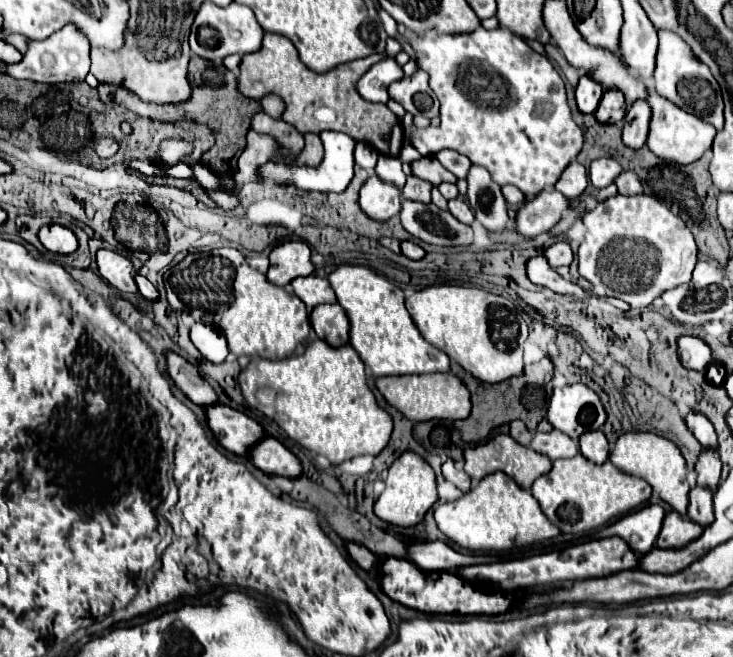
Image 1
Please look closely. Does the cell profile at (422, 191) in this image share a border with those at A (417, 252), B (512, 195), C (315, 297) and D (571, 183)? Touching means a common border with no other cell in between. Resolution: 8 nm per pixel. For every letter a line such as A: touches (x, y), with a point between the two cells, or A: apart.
A: apart
B: apart
C: apart
D: apart

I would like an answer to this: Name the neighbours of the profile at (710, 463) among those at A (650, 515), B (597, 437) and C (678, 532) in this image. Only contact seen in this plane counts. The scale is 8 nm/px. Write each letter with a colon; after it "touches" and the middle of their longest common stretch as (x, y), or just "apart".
A: apart
B: apart
C: apart

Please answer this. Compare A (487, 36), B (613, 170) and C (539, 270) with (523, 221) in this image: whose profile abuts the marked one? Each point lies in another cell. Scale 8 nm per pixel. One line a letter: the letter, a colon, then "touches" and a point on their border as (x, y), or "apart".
A: touches (540, 192)
B: apart
C: apart

